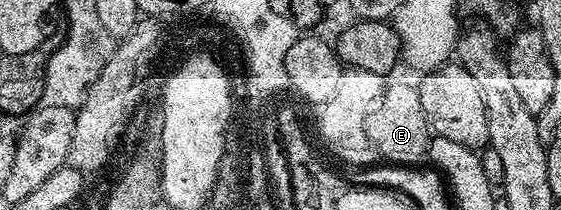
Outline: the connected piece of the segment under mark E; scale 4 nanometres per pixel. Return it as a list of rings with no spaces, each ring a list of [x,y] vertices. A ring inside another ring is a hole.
[[[401,82],[398,86],[386,85],[383,96],[367,120],[367,136],[374,151],[381,154],[386,163],[396,164],[402,168],[412,167],[429,152],[431,131],[429,121],[423,112],[423,100],[419,100],[417,86]]]

